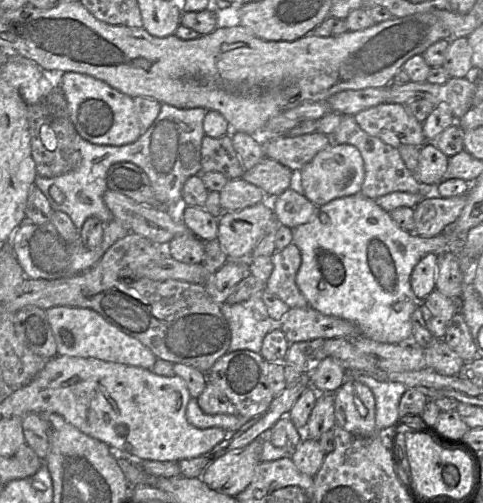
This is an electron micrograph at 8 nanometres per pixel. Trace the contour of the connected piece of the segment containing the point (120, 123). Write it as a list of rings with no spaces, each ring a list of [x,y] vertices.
[[[60,73],[59,89],[68,105],[69,117],[77,133],[97,145],[122,146],[136,141],[143,133],[133,98],[89,75]]]

